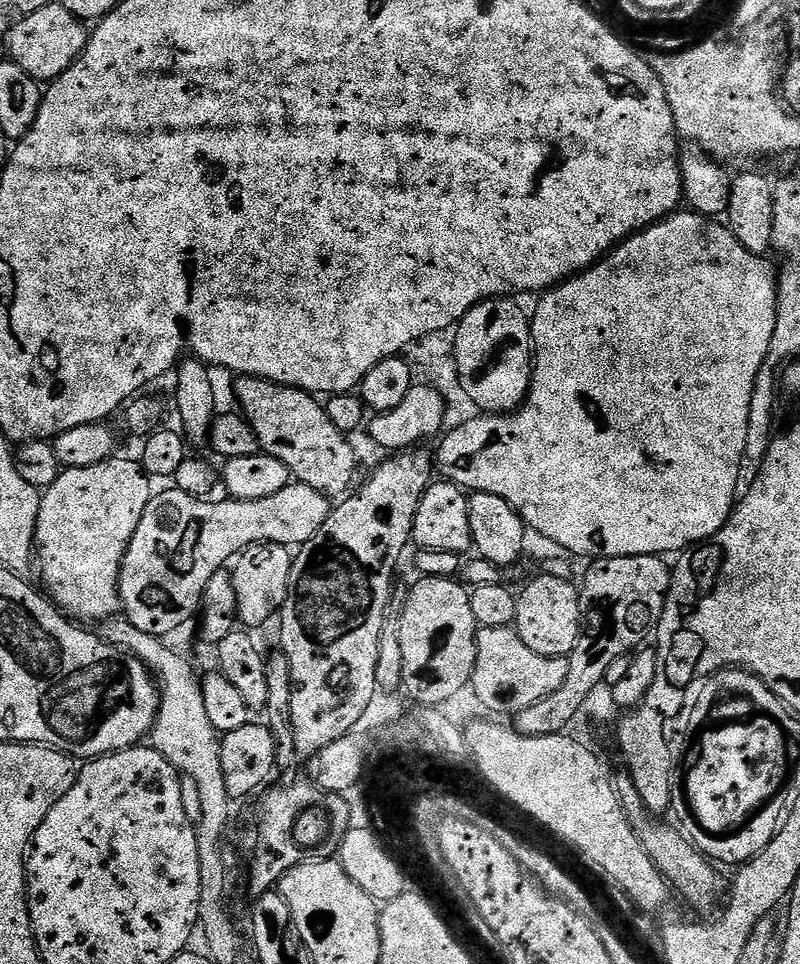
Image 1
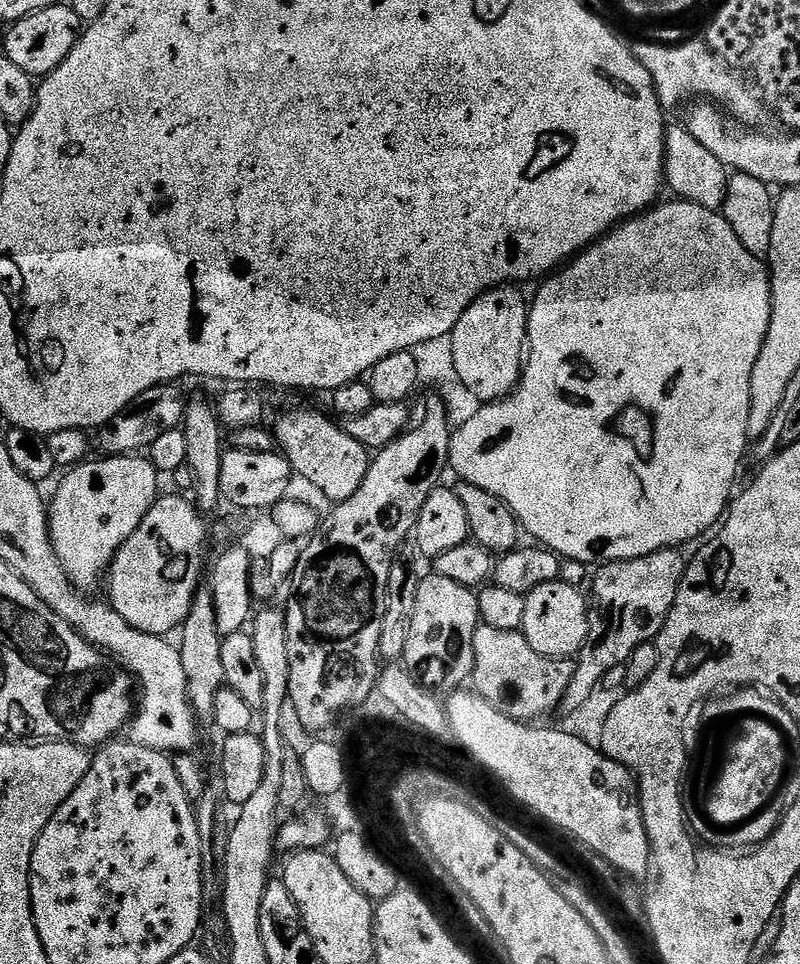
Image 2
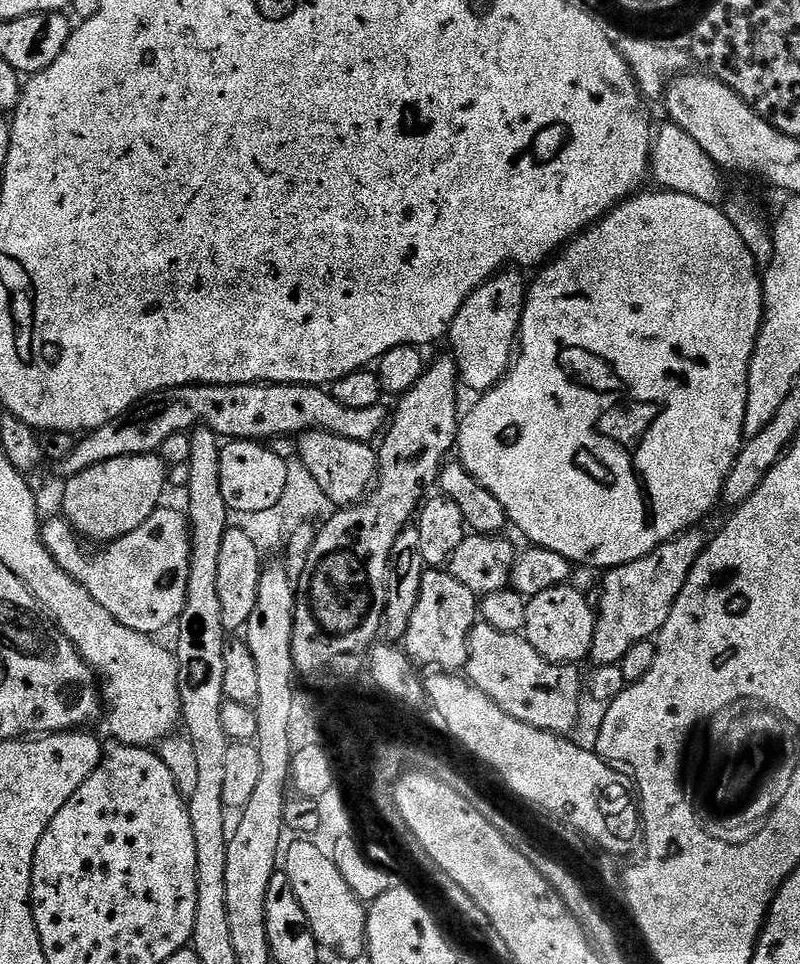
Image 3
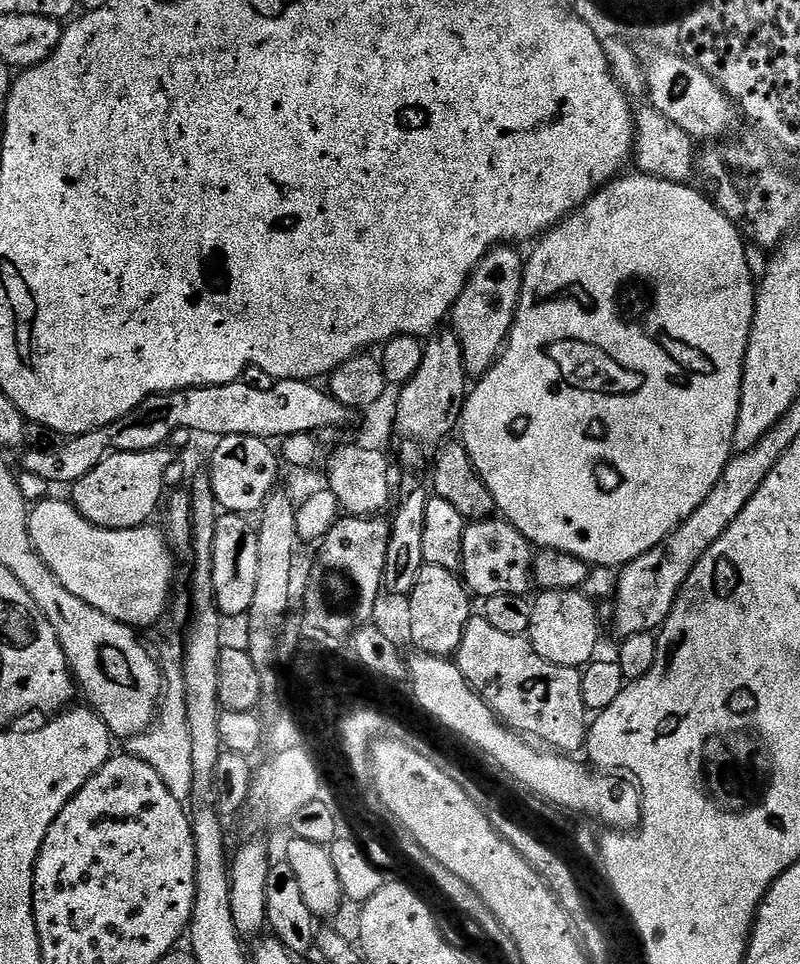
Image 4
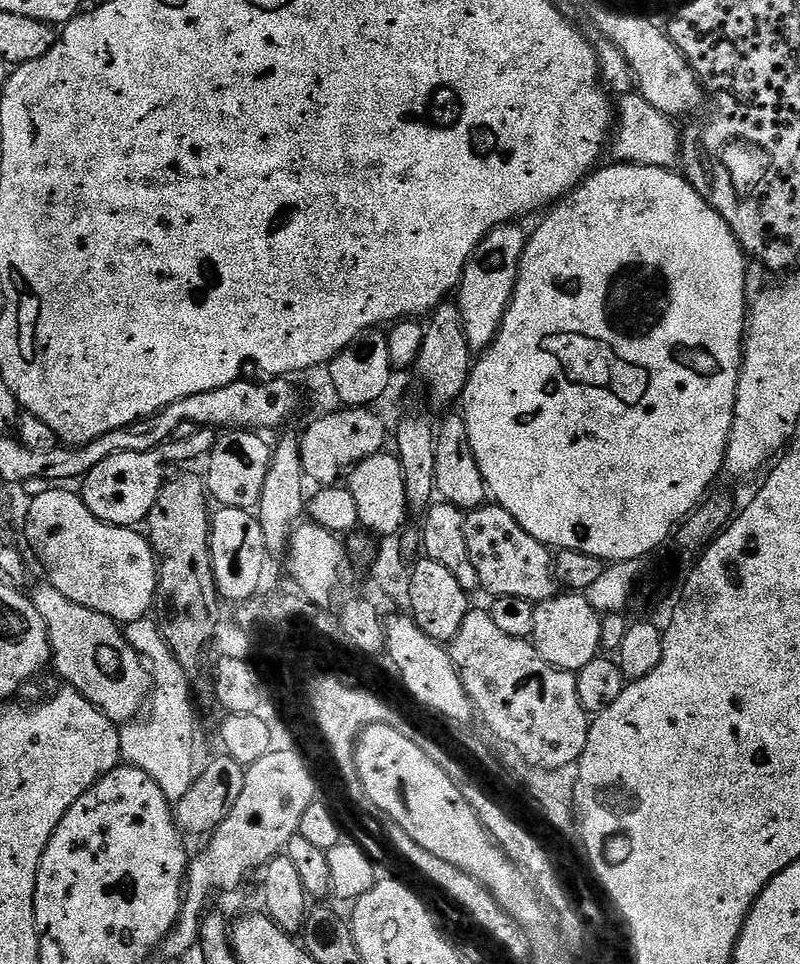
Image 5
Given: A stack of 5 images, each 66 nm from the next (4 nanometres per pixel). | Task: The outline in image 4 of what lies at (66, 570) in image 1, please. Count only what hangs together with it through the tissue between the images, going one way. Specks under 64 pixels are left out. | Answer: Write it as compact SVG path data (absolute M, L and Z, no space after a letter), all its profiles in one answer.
M164 446L145 452L113 452L111 456L105 456L98 466L94 466L86 478L71 485L72 505L82 514L82 518L99 528L122 530L147 524L153 519L160 499L161 504L165 499L166 466L170 466L175 459L175 451Z

